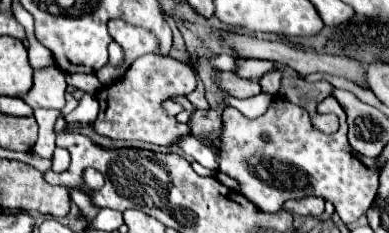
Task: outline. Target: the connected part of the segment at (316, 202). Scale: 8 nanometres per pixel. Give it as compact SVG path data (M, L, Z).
M307 196L307 198L299 198L299 200L289 200L285 202L285 210L293 212L293 214L303 214L303 216L321 216L323 214L323 204L325 200L319 196Z

